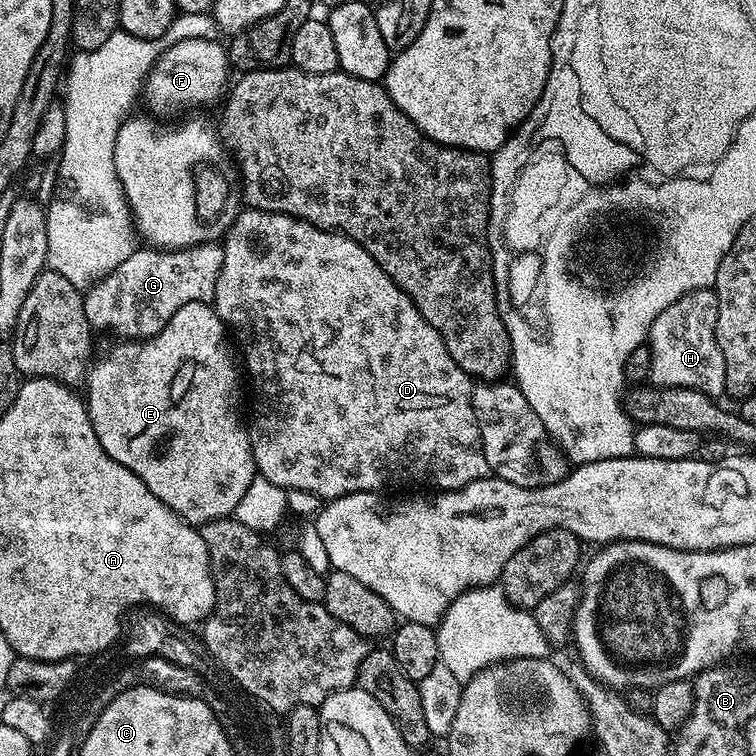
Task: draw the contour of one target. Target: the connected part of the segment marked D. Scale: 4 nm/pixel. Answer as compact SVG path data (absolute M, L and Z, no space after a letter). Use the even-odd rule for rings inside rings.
M245 207L243 211L237 214L236 221L229 228L227 225L222 240L224 257L216 283L214 307L234 333L235 339L236 336L240 339L244 360L256 387L256 409L252 412L252 424L250 420L247 429L257 473L274 482L274 486L285 490L310 491L324 502L355 492L376 492L384 483L408 484L413 480L416 484L433 484L436 490L451 490L489 479L480 427L472 409L473 381L458 366L458 362L450 358L450 350L446 350L446 342L442 342L438 330L422 318L412 299L384 273L382 266L370 258L362 245L339 231L316 228L295 216L285 216L283 212L263 212L250 207Z

